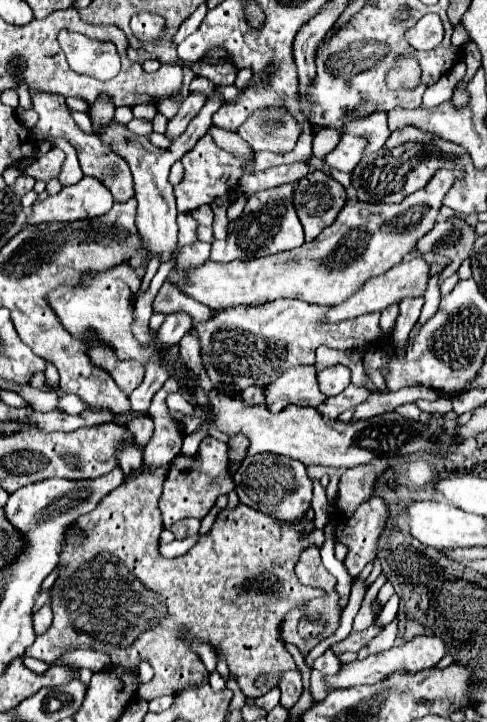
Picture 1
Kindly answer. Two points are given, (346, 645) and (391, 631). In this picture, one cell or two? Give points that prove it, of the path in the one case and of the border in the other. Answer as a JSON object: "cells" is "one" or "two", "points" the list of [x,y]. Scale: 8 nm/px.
{"cells":"two","points":[[357,653],[374,636],[377,636],[382,631],[382,627]]}

